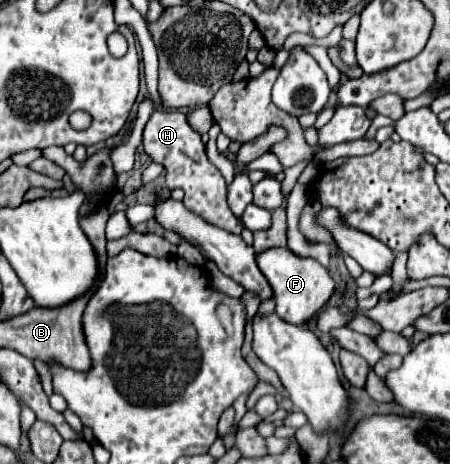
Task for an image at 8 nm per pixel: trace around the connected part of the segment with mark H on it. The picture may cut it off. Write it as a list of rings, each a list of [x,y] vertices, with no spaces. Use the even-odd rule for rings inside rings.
[[[158,109],[152,113],[150,121],[146,123],[144,129],[144,139],[142,139],[144,151],[152,157],[152,161],[162,163],[166,167],[166,185],[168,189],[184,189],[184,205],[198,213],[202,219],[206,219],[212,225],[218,225],[220,229],[226,229],[230,233],[240,235],[244,225],[234,213],[230,211],[226,203],[226,181],[222,173],[208,161],[204,143],[200,135],[188,125],[186,115],[180,111],[164,111]]]

